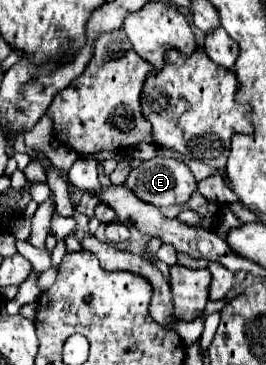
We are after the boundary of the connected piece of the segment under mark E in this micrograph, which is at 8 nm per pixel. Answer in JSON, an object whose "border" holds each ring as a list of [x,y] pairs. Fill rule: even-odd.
{"border":[[[151,158],[141,162],[127,178],[137,198],[153,206],[183,204],[197,190],[191,170],[173,158]]]}

